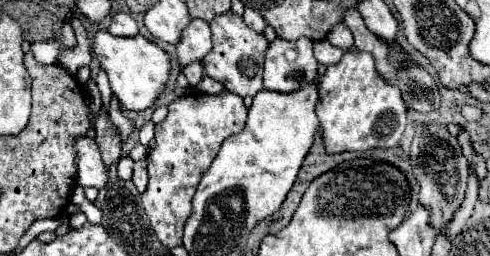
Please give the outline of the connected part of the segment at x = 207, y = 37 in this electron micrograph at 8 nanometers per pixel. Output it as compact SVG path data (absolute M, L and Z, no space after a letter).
M191 20L185 28L181 42L177 46L177 60L181 66L189 64L191 60L201 60L211 50L211 26L203 20Z

